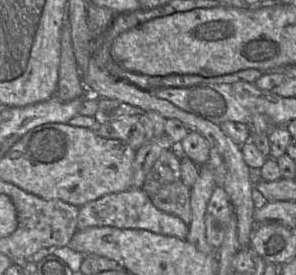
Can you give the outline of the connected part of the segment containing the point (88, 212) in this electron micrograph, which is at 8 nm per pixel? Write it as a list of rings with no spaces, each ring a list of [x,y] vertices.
[[[132,188],[124,192],[105,195],[79,207],[77,228],[82,230],[89,227],[140,229],[181,240],[186,240],[188,235],[188,226],[180,218],[155,207],[142,189]]]

